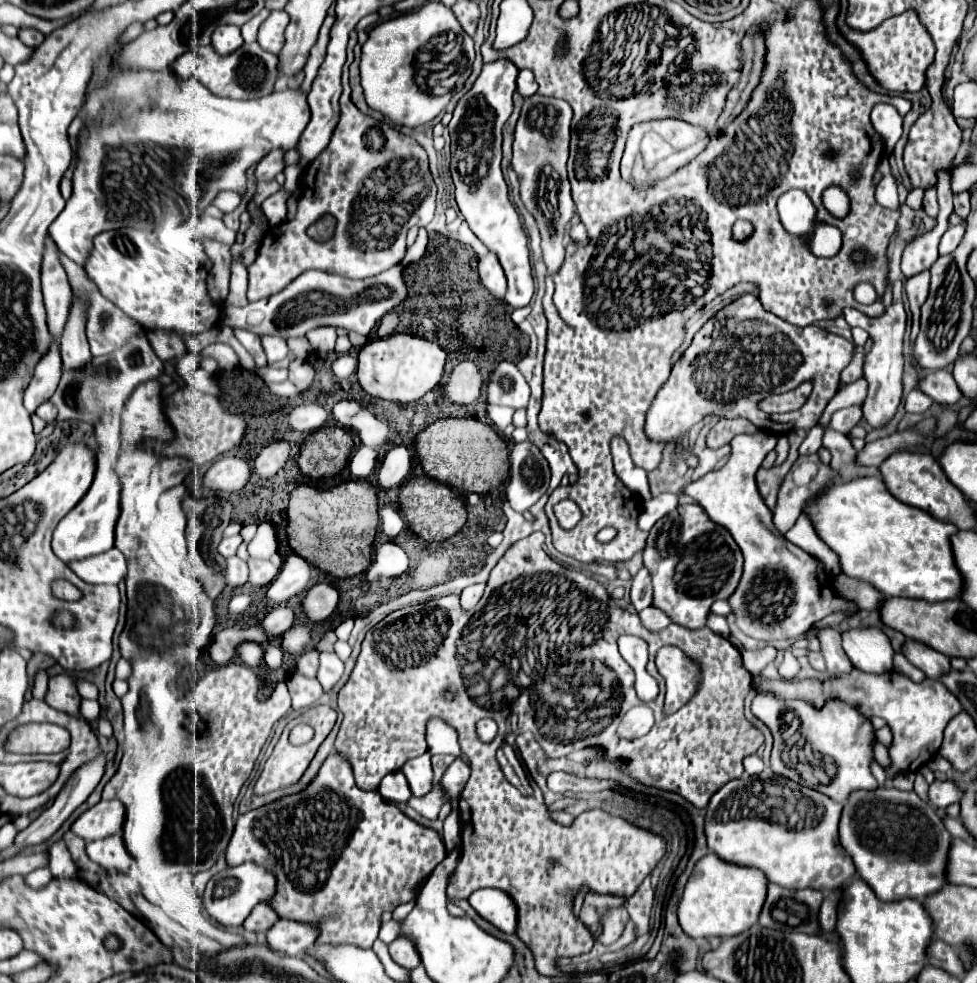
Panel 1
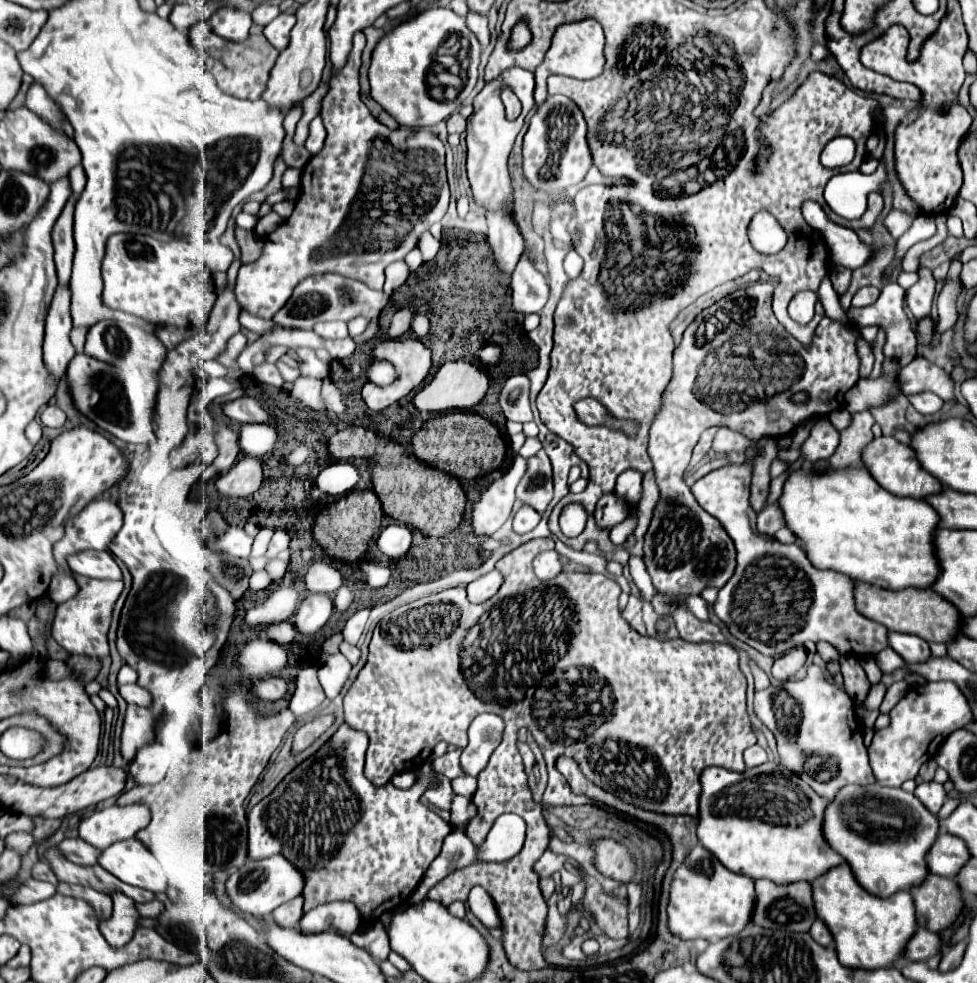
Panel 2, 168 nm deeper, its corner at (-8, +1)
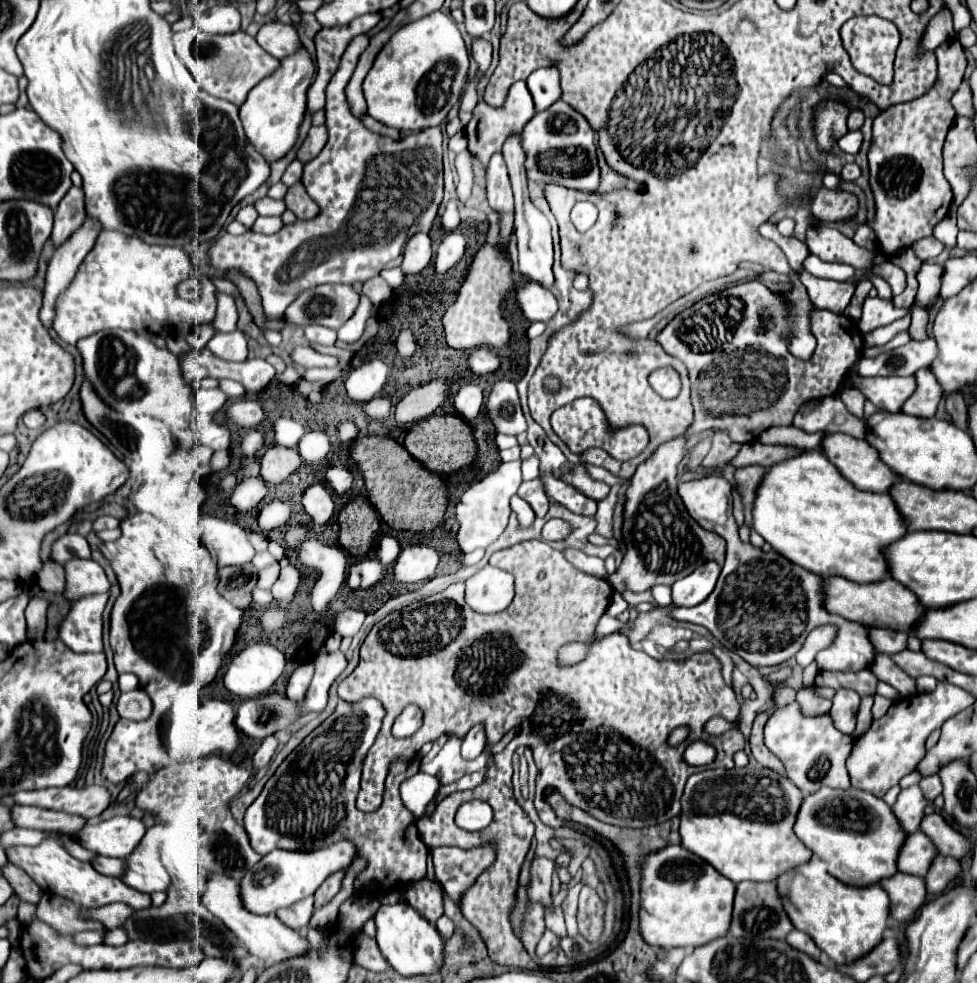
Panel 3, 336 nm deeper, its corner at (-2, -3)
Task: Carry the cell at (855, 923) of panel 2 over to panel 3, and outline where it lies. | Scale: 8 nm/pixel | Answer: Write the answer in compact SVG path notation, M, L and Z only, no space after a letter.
M811 856L809 862L781 874L781 878L777 878L777 890L781 892L793 928L809 934L835 964L849 964L871 952L881 942L883 930L887 928L887 892L881 886L865 886L865 890L857 890L857 886L837 882L837 878L827 874L825 862L817 856Z

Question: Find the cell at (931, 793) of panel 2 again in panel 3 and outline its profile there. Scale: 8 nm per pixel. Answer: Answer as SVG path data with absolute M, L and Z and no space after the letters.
M915 784L899 792L897 802L891 806L891 810L893 814L897 814L897 822L901 822L901 828L905 832L917 832L925 806L927 806L927 800L921 788Z

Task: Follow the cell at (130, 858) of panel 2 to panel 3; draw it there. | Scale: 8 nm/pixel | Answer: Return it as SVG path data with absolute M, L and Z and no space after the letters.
M163 826L147 830L137 850L127 856L127 872L121 878L127 886L145 894L169 888L169 874L159 858L159 832L163 832Z

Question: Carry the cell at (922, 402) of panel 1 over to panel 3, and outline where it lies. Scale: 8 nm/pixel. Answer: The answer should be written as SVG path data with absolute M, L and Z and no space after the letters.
M923 368L915 374L917 388L909 396L909 400L903 404L903 412L911 416L921 416L921 418L931 418L935 416L937 404L941 400L941 386L937 384L935 376L929 372L929 368Z

